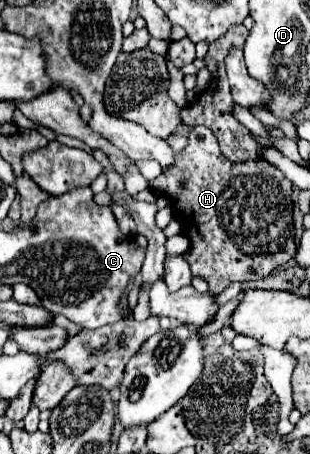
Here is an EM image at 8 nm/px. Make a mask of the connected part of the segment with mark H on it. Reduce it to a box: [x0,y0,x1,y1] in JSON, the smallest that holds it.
[148,126,294,294]

